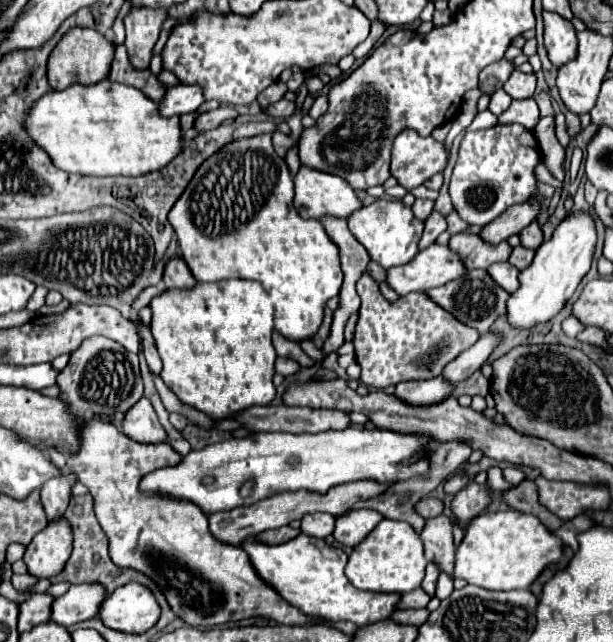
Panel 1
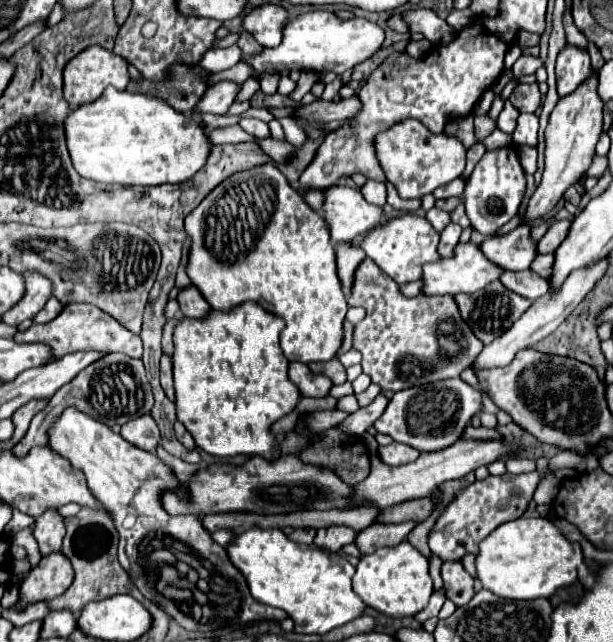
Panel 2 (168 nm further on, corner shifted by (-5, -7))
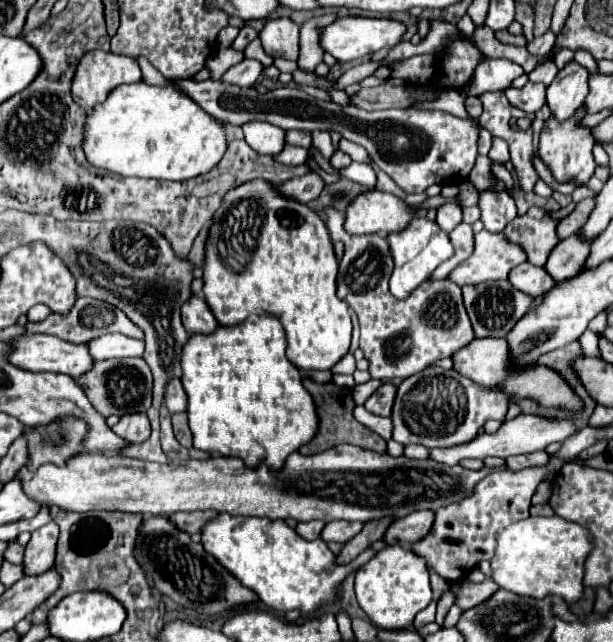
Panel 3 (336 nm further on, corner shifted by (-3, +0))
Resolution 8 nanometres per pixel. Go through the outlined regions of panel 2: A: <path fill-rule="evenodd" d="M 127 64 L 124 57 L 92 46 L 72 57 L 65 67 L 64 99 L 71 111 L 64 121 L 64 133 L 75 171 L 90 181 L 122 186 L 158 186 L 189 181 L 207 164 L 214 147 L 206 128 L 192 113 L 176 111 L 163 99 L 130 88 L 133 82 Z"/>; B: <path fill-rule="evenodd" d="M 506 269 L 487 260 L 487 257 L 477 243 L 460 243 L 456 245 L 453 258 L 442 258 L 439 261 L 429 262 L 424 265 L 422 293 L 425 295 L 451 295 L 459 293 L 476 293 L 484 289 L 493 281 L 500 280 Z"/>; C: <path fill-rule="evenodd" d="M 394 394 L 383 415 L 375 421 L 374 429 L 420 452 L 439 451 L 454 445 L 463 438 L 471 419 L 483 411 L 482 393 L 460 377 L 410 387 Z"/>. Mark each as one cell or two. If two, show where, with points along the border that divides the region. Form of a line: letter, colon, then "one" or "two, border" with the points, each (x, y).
A: two, border (130, 88), (118, 90), (110, 86), (96, 99), (83, 103), (71, 110)
B: one
C: one

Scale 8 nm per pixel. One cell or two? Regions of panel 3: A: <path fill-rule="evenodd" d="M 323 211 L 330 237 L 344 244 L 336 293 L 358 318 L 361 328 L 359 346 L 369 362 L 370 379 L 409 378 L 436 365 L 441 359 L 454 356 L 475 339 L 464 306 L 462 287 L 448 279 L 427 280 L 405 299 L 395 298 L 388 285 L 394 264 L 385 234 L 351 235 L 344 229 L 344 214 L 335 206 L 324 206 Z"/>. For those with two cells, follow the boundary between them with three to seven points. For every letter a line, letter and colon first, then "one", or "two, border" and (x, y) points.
A: one

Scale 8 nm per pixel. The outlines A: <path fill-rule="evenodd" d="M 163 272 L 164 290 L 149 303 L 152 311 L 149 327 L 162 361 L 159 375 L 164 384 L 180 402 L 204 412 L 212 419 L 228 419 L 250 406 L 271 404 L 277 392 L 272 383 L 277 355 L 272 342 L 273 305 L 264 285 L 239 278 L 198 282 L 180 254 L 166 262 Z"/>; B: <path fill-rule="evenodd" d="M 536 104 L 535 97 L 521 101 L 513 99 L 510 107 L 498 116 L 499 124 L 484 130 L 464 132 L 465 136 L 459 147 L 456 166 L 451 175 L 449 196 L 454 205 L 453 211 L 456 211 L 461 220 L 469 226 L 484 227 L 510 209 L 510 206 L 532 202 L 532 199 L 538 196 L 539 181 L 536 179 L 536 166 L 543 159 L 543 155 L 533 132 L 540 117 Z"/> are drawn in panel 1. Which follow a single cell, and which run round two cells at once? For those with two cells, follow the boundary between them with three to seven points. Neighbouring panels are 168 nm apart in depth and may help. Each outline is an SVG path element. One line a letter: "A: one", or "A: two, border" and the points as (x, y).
A: two, border (197, 281), (193, 286), (187, 288), (164, 288)
B: two, border (499, 124), (519, 123), (532, 130)

